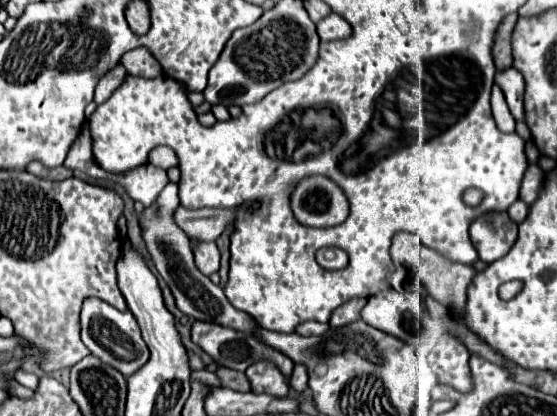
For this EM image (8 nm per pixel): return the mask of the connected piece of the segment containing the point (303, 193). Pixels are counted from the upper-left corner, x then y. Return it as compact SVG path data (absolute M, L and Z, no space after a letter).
M320 174L306 176L294 186L290 192L290 208L300 224L314 228L338 226L350 214L344 192Z

